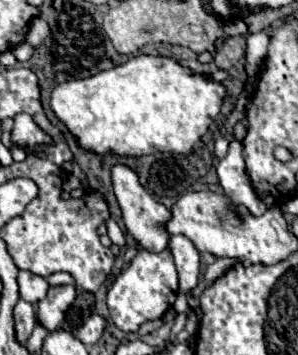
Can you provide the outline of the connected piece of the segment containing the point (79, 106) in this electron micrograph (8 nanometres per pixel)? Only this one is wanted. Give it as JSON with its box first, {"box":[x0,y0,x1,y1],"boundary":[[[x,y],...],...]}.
{"box":[51,56,225,156],"boundary":[[[135,56],[125,64],[97,72],[95,76],[69,80],[57,84],[51,94],[51,110],[59,122],[71,132],[75,142],[97,156],[113,152],[117,156],[143,156],[153,152],[177,152],[187,154],[207,132],[225,98],[225,86],[219,82],[207,82],[205,76],[195,76],[191,70],[179,66],[165,56]]]}

